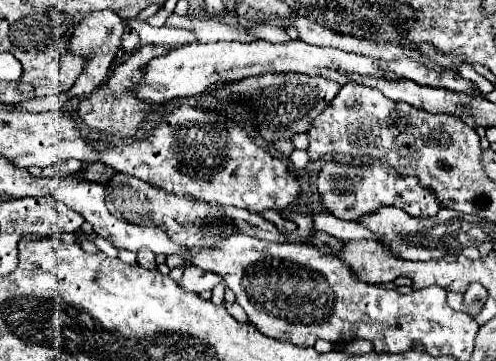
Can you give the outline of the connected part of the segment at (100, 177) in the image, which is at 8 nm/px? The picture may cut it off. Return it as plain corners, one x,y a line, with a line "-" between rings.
93,163
93,165
85,165
85,173
81,173
81,177
95,181
95,183
107,183
113,173
115,173
113,169
105,167
101,163

